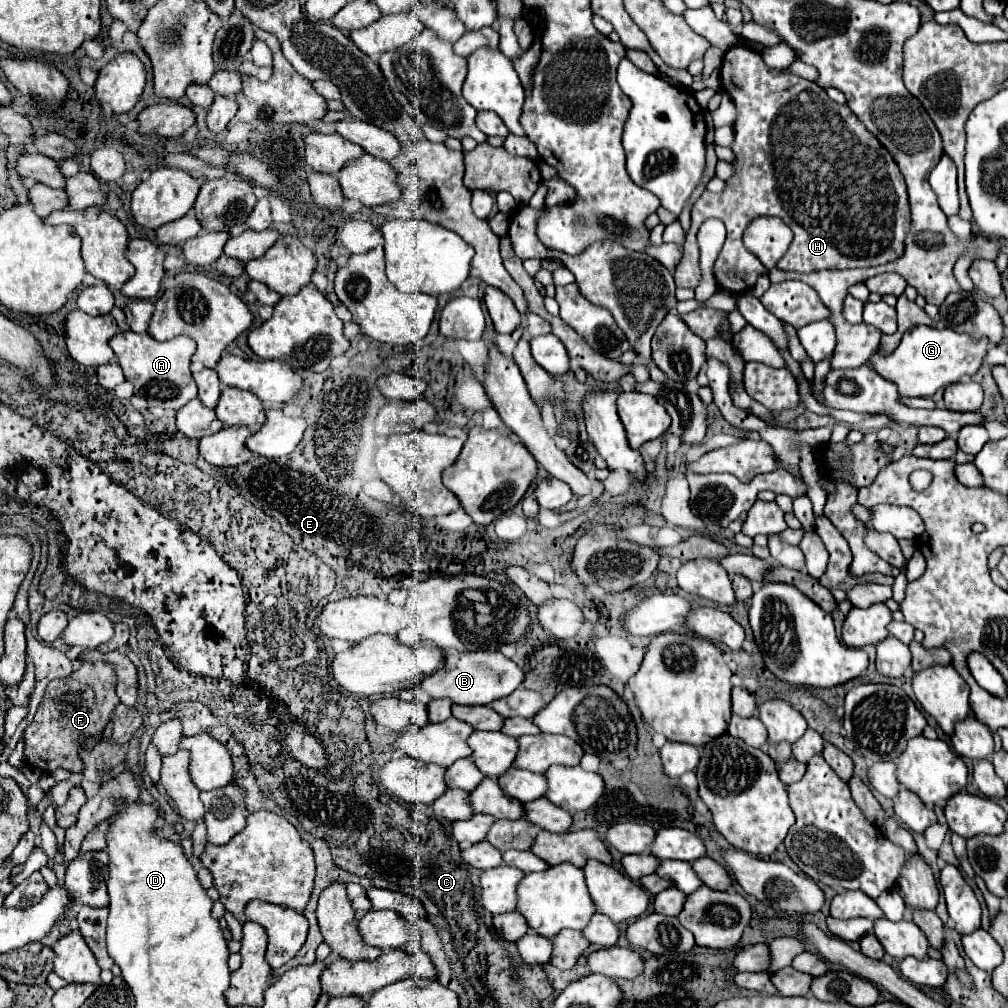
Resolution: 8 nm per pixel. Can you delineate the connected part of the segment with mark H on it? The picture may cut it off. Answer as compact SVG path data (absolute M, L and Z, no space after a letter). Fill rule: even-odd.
M735 45L729 49L729 53L725 53L723 57L723 65L721 65L721 81L723 81L723 89L727 91L727 95L735 101L737 105L737 121L735 121L735 141L733 141L733 153L735 153L735 177L731 181L727 181L727 189L723 193L709 193L705 191L693 205L691 209L691 231L687 233L687 243L685 243L685 255L683 255L683 261L679 263L679 267L675 269L673 277L675 277L675 284L677 287L695 289L701 281L701 267L699 267L699 247L697 247L697 231L699 231L699 225L709 219L709 217L717 217L721 219L725 225L727 225L727 239L725 239L725 245L715 261L715 267L713 267L713 275L715 275L715 281L719 285L719 289L727 291L727 293L747 293L751 291L751 287L755 285L757 277L759 275L765 275L765 267L763 263L743 245L743 231L747 229L747 225L761 217L761 215L771 215L771 217L779 217L783 219L791 231L793 231L793 241L787 249L787 253L779 259L777 267L783 269L783 271L799 271L799 273L813 273L813 271L821 271L821 269L847 269L847 267L877 267L877 265L883 265L887 261L893 261L897 259L901 253L903 253L903 239L905 239L905 233L909 229L909 203L907 203L907 189L905 189L905 181L903 181L903 175L897 167L897 163L893 161L893 157L889 155L889 151L885 151L885 147L881 147L881 143L863 127L863 123L849 111L847 105L837 105L835 101L831 101L825 93L825 89L821 89L817 83L813 81L807 81L803 77L797 77L793 73L785 73L785 71L775 71L775 69L769 69L761 55L749 47L743 47L743 45Z

